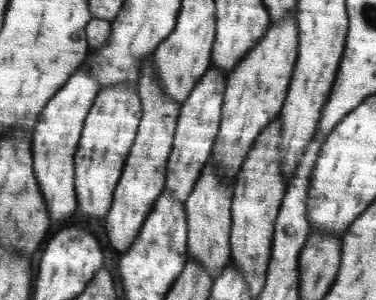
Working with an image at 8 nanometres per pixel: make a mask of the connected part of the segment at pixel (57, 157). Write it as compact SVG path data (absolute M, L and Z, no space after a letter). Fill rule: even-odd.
M84 61L70 76L65 87L62 87L45 105L37 127L34 127L32 133L34 173L38 173L38 181L42 181L42 193L46 193L46 201L50 201L50 217L54 217L54 223L75 215L77 191L74 191L76 161L74 153L77 153L76 149L80 147L85 121L100 90L98 78L93 77L92 70Z

